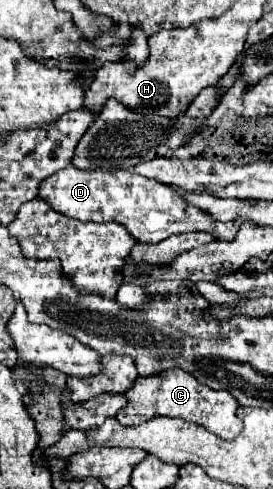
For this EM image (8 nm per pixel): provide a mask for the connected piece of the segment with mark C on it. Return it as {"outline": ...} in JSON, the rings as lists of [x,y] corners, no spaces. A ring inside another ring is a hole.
{"outline":[[[170,369],[162,371],[158,375],[158,399],[156,399],[156,415],[158,417],[182,417],[186,421],[192,421],[196,425],[206,427],[220,439],[232,439],[238,437],[242,431],[242,421],[236,417],[238,401],[228,391],[214,391],[206,385],[198,383],[190,373],[184,373],[182,369]]]}

